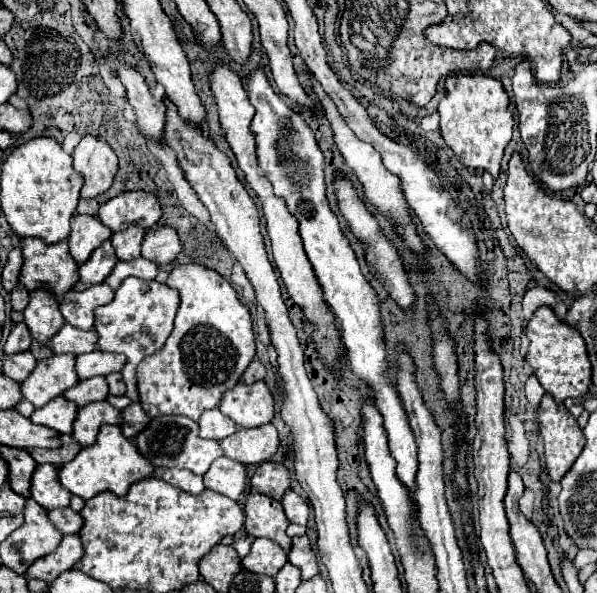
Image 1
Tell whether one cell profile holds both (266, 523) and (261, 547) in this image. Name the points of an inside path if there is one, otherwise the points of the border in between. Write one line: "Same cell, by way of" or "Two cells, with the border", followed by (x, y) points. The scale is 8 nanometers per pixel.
Two cells, with the border (252, 538), (269, 538), (270, 540), (276, 542), (278, 546), (281, 546), (285, 551), (287, 551)

